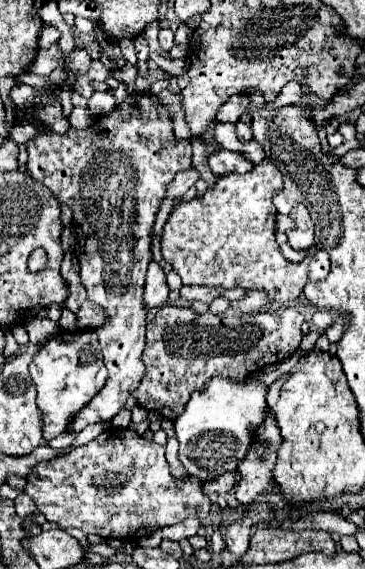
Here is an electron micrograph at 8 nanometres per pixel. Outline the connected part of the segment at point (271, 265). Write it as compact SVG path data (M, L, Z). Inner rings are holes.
M267 158L259 162L251 172L245 172L245 174L229 172L229 174L217 176L215 184L209 186L203 196L195 196L189 202L179 202L175 210L171 212L161 238L163 262L171 264L171 268L181 276L183 284L207 286L207 288L219 288L219 290L241 286L245 290L265 290L269 296L269 302L283 302L283 304L295 302L309 280L317 282L329 274L331 264L329 264L329 256L323 250L303 258L303 262L299 264L289 262L281 254L279 244L275 240L277 210L271 202L275 192L281 192L281 186L283 186L283 176L277 170L277 166Z

